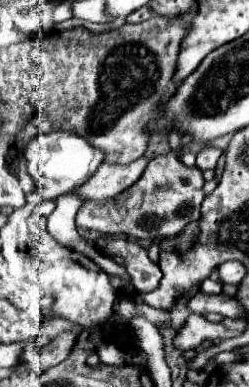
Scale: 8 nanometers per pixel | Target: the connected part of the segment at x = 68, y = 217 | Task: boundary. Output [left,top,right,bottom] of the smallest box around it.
[47,194,130,282]

